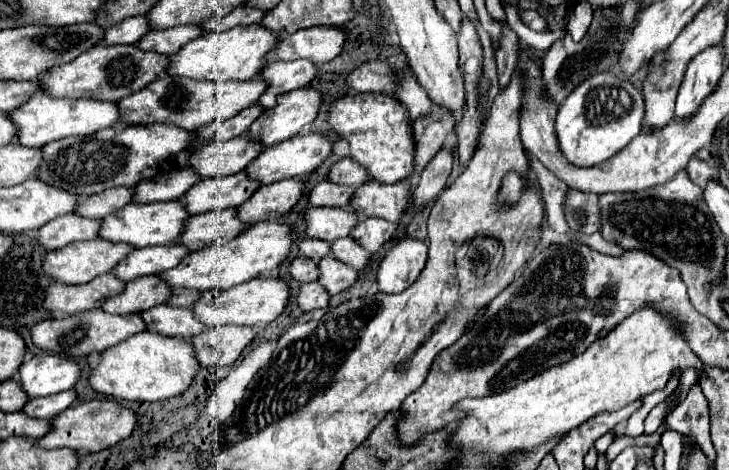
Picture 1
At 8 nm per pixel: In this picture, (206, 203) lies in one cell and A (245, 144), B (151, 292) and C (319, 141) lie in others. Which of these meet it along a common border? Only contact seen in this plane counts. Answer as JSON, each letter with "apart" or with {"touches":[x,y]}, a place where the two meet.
{"A":{"touches":[222,176]},"B":"apart","C":{"touches":[252,178]}}

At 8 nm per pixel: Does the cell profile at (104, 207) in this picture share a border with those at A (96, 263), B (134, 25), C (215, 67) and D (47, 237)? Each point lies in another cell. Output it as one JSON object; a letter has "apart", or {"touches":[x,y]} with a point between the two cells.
{"A":"apart","B":"apart","C":"apart","D":{"touches":[86,216]}}

